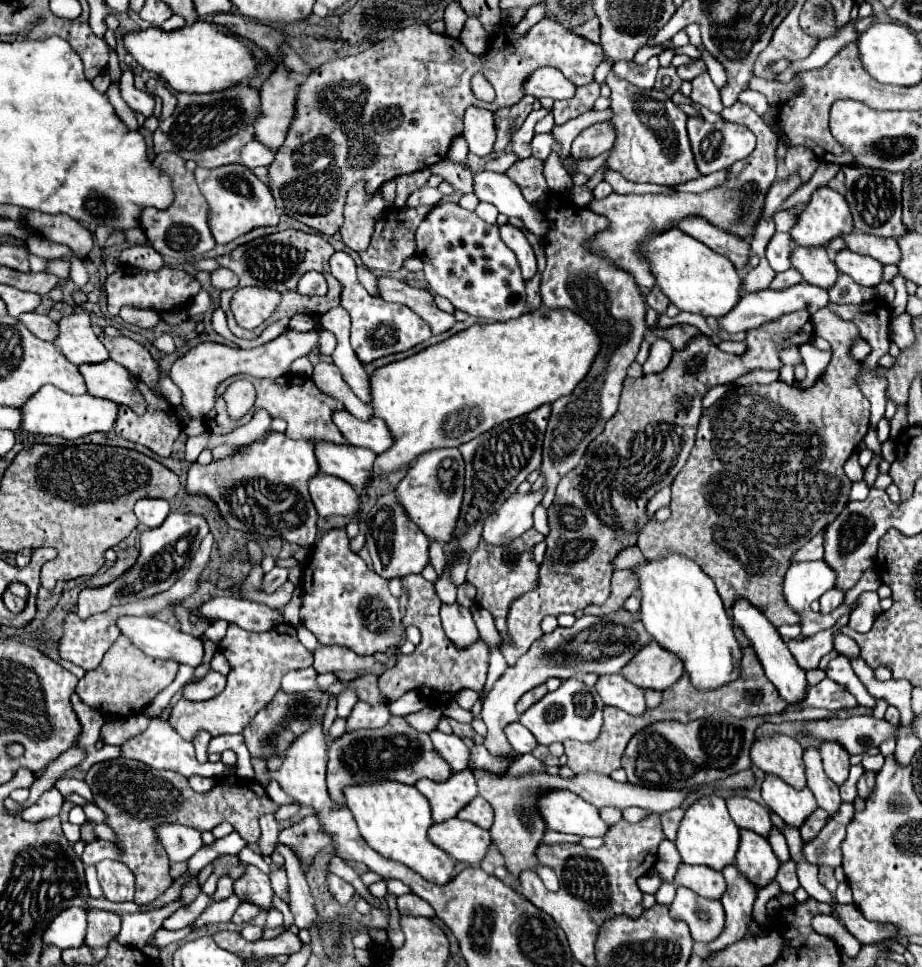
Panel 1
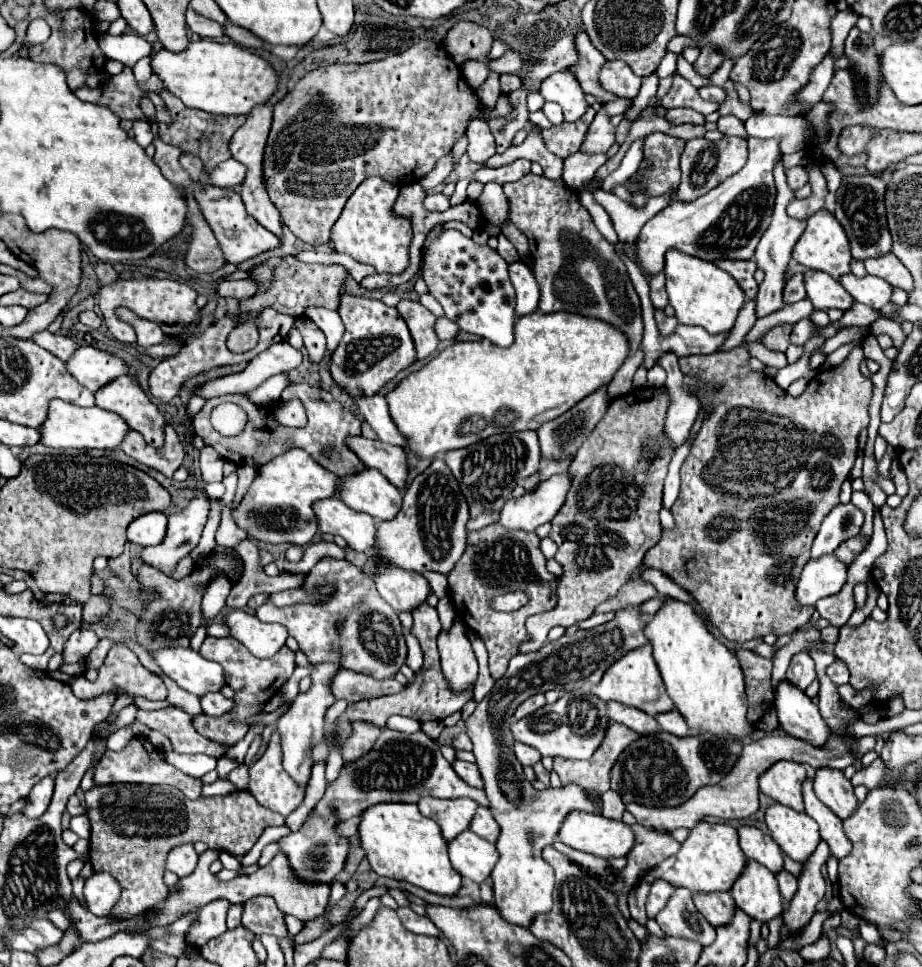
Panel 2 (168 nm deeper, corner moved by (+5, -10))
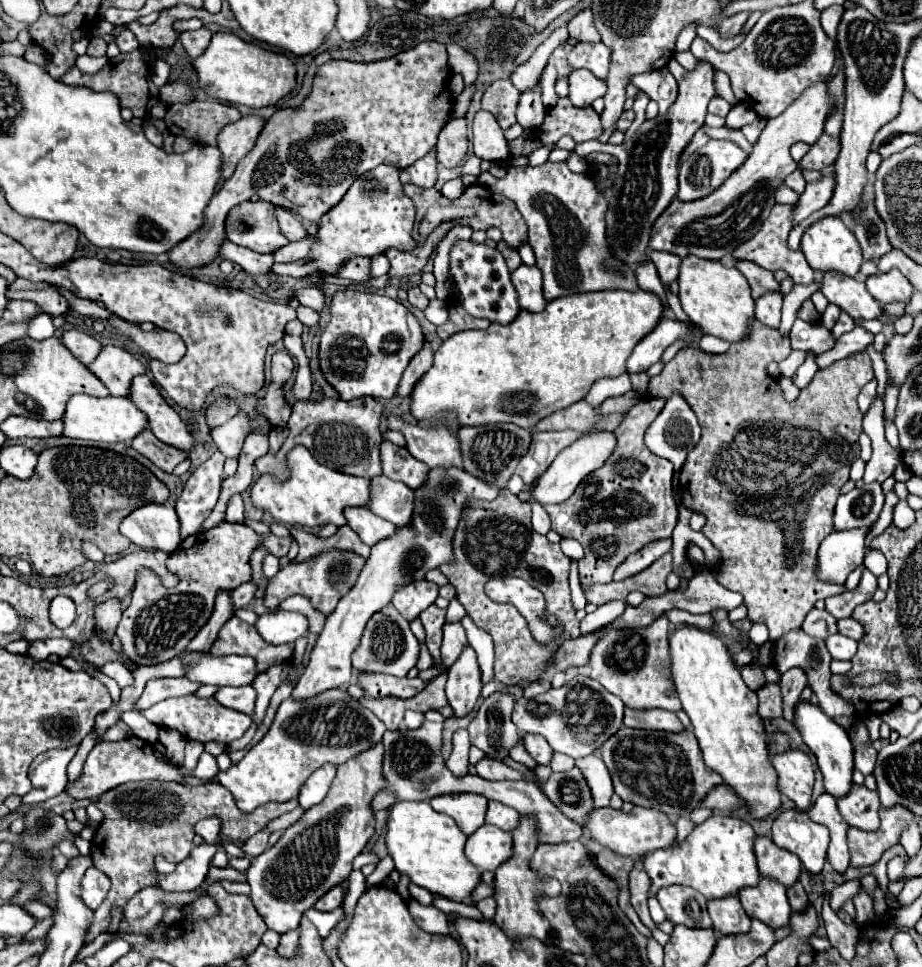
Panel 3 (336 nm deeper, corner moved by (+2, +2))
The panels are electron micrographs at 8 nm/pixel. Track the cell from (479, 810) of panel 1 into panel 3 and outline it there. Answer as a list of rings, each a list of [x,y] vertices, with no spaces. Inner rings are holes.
[[[489,802],[487,804],[487,816],[485,816],[485,822],[487,824],[493,824],[501,830],[513,830],[517,826],[517,820],[519,820],[519,812],[501,804],[501,802]]]

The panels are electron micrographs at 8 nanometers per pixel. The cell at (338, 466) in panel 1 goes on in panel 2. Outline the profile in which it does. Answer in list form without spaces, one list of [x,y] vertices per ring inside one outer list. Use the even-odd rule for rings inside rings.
[[[372,468],[366,472],[360,472],[358,476],[346,476],[346,480],[342,480],[340,500],[352,510],[370,514],[376,520],[394,520],[402,508],[402,494],[398,492],[398,488],[394,488],[378,470],[372,470]]]

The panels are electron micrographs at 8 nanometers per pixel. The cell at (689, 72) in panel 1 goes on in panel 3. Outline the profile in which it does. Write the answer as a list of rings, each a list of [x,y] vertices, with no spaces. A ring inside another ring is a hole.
[[[739,12],[739,14],[733,14],[729,18],[723,18],[719,24],[719,34],[723,38],[735,38],[741,32],[747,18],[749,18],[749,12]]]

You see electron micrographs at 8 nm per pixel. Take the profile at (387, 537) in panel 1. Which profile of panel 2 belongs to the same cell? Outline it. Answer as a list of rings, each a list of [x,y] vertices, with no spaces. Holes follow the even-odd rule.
[[[400,568],[386,570],[388,572],[378,576],[376,588],[396,612],[412,612],[426,602],[430,586],[424,576],[418,576],[416,572],[402,572]]]

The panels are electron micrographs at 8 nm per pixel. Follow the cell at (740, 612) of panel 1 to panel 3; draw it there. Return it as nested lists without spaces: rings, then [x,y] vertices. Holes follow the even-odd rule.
[[[809,700],[797,702],[797,716],[793,720],[797,730],[803,736],[803,742],[811,748],[811,752],[817,756],[817,764],[825,778],[825,790],[833,794],[835,798],[845,796],[851,788],[851,774],[853,774],[853,744],[845,728],[841,728],[833,718],[825,716],[825,712],[819,712],[817,704],[811,704]]]

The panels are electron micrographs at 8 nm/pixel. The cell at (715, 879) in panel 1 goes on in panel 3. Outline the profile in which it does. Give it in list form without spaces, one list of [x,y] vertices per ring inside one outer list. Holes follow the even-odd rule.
[[[725,896],[725,900],[709,900],[707,910],[713,920],[713,928],[719,934],[741,934],[749,932],[751,928],[751,918],[743,912],[737,896]]]

